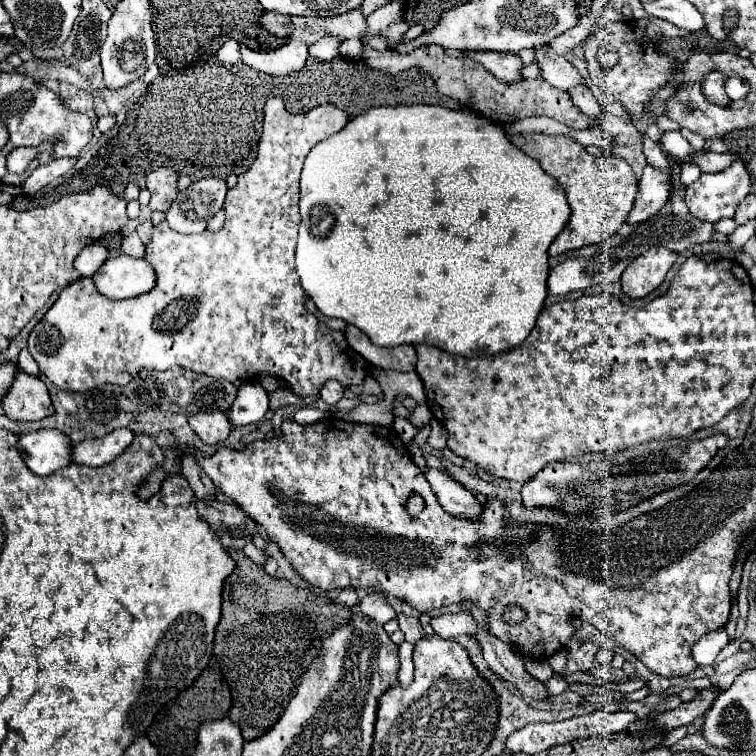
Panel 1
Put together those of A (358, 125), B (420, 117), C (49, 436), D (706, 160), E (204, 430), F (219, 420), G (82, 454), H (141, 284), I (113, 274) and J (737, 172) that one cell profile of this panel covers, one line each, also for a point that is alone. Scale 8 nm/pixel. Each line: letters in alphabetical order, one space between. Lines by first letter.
A B
C
D
E F
G
H I
J

